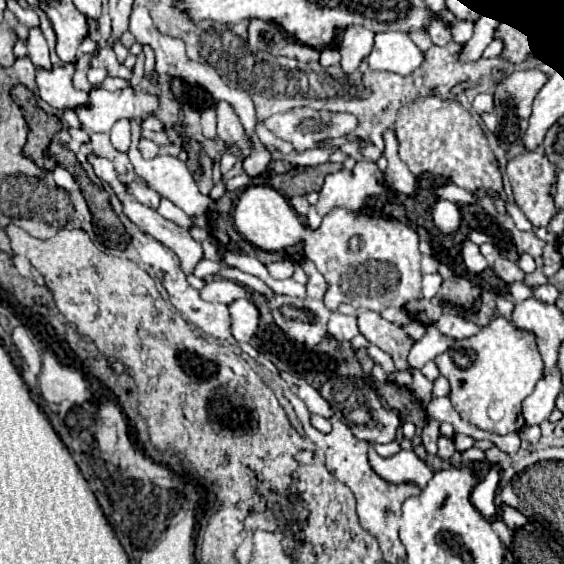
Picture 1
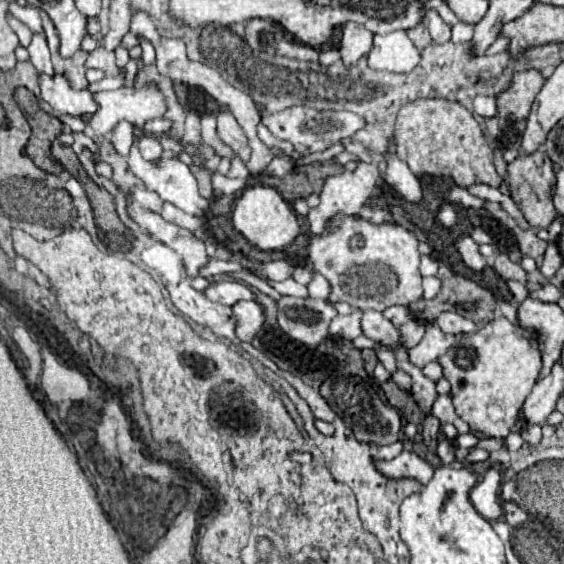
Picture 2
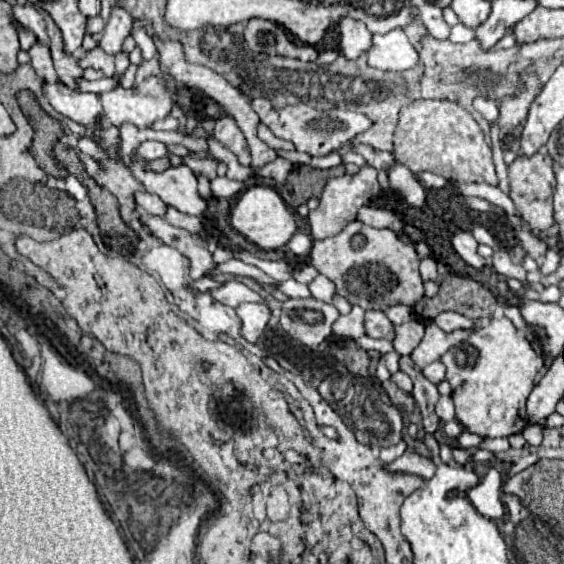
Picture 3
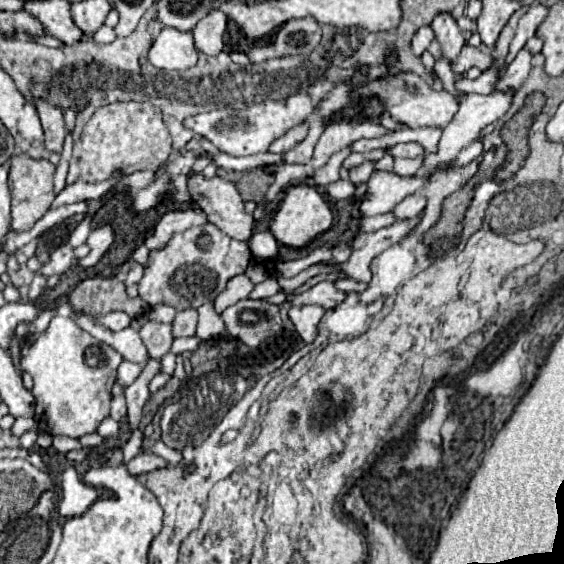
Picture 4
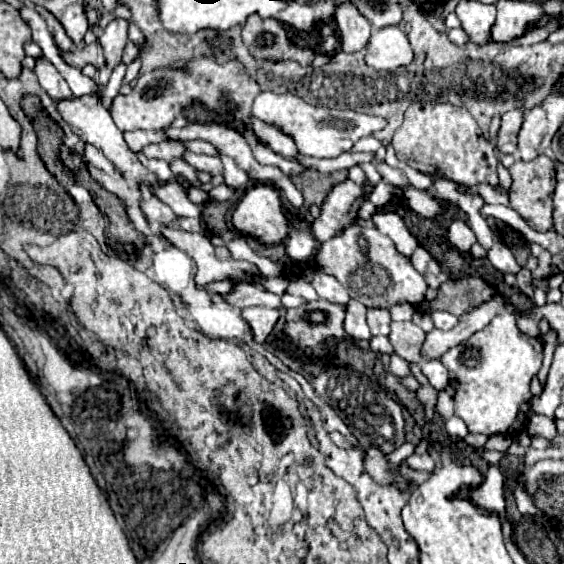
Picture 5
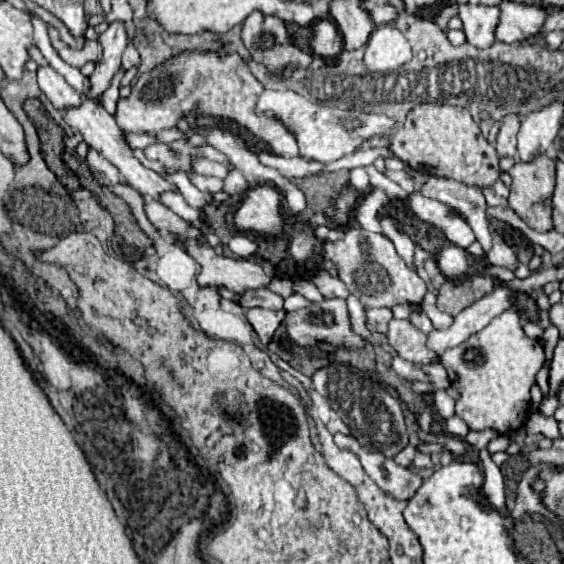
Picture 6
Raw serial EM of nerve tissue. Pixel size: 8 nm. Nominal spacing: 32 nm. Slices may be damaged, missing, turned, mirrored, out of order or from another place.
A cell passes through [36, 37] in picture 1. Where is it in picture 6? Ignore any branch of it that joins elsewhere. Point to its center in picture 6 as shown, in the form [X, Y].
[57, 88]

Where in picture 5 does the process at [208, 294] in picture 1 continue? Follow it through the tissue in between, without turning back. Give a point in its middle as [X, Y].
[243, 295]

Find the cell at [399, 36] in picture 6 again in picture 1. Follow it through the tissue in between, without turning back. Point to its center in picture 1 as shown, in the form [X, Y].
[394, 53]

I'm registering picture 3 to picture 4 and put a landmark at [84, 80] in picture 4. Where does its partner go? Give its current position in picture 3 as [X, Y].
[479, 80]

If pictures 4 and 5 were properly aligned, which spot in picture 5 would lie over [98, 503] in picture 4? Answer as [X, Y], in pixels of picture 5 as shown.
[465, 503]

